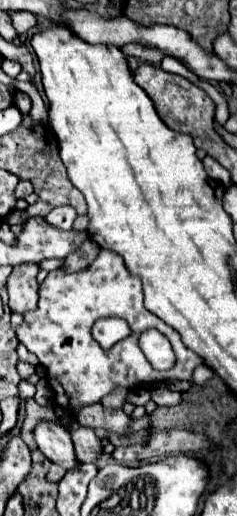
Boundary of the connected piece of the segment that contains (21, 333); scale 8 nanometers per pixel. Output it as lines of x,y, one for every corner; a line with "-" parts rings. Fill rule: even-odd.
100,249
98,257
82,271
66,273
64,267
50,271
38,293
38,307
24,315
24,321
16,329
16,335
18,341
38,357
40,365
46,367
48,385
54,391
54,403
62,407
62,411
70,415
70,419
76,419
80,407
100,403
100,399
110,395
116,387
136,389
168,379
190,379
192,371
198,365
204,365
204,359
182,343
180,333
176,333
174,327
170,327
144,307
140,279
132,277
124,267
122,257
110,249
-
104,317
120,317
128,321
132,329
126,339
118,341
110,349
102,349
100,343
92,337
92,325
-
146,329
158,329
170,339
176,353
176,363
172,369
156,371
146,361
138,345
138,337

